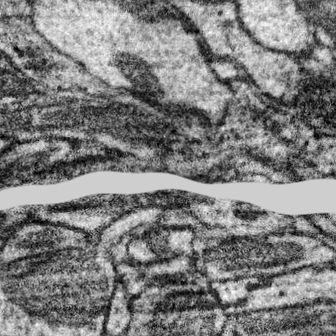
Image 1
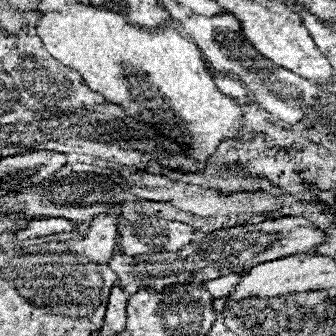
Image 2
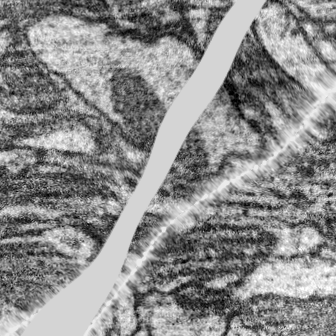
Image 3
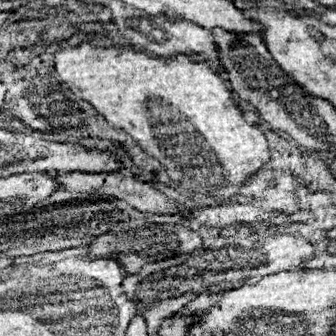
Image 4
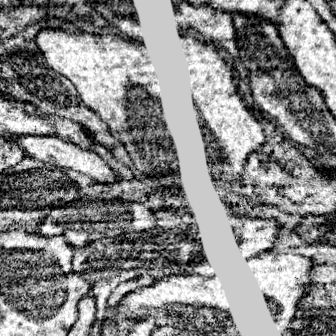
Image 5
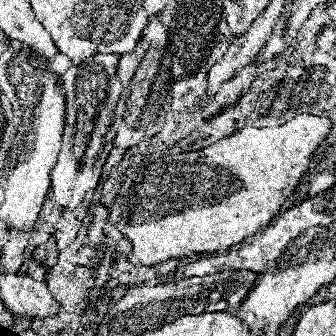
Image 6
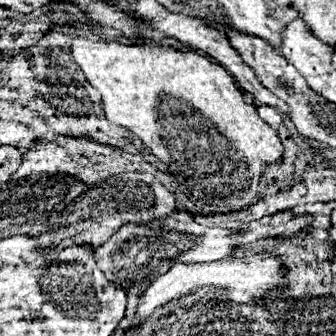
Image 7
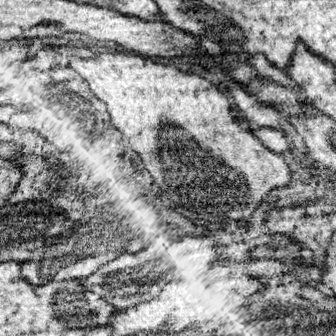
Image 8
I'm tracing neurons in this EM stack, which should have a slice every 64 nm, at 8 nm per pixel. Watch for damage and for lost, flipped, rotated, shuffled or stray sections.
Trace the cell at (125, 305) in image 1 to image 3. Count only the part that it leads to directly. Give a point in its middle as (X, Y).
(127, 323)

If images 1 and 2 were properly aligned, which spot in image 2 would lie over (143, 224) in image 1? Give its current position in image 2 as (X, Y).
(140, 218)

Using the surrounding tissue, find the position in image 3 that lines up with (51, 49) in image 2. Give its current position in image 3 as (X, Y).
(34, 50)

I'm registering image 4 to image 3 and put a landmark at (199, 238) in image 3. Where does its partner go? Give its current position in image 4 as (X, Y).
(206, 257)

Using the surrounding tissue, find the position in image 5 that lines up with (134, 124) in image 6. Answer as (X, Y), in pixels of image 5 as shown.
(121, 216)

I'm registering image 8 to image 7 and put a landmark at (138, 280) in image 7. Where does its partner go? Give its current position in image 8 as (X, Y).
(133, 300)

